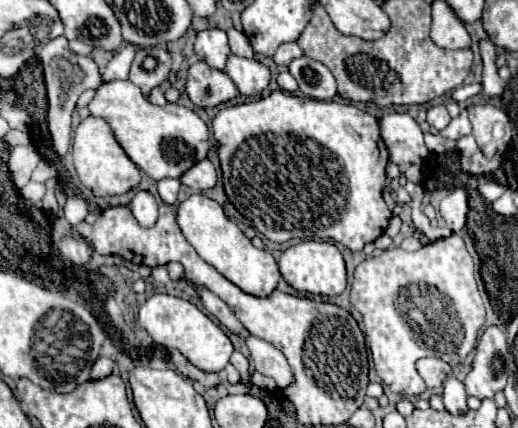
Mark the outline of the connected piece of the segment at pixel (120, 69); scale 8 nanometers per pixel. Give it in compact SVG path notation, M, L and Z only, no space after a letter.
M128 44L128 48L124 48L124 50L116 52L116 54L114 54L114 58L108 62L106 72L102 74L104 82L110 82L110 80L128 80L130 64L132 64L132 60L134 60L136 50L138 50L138 46Z

